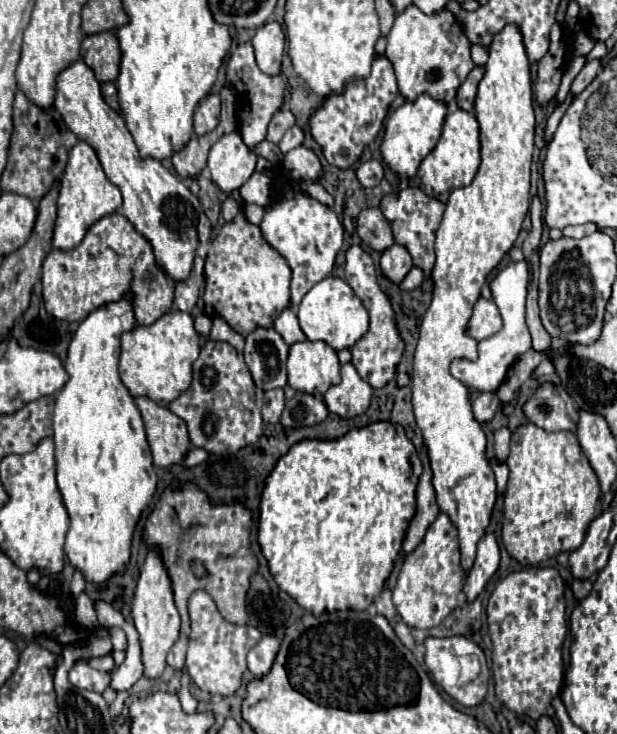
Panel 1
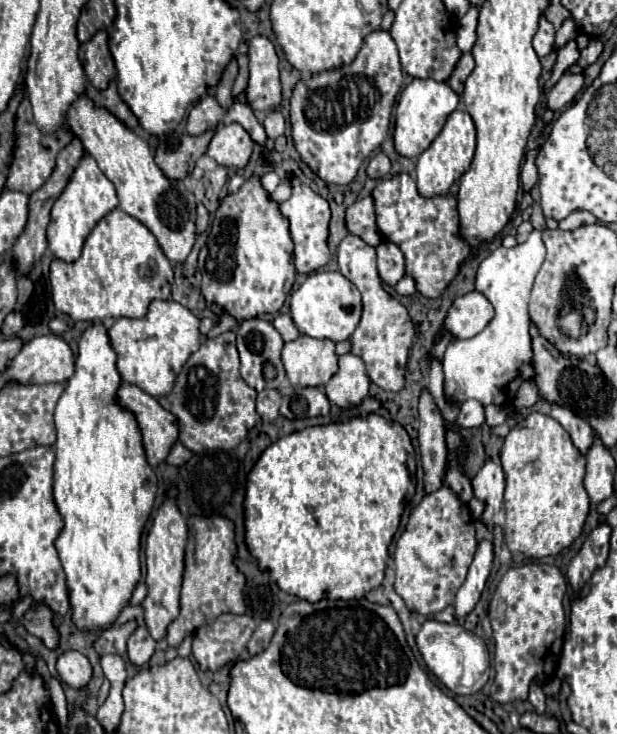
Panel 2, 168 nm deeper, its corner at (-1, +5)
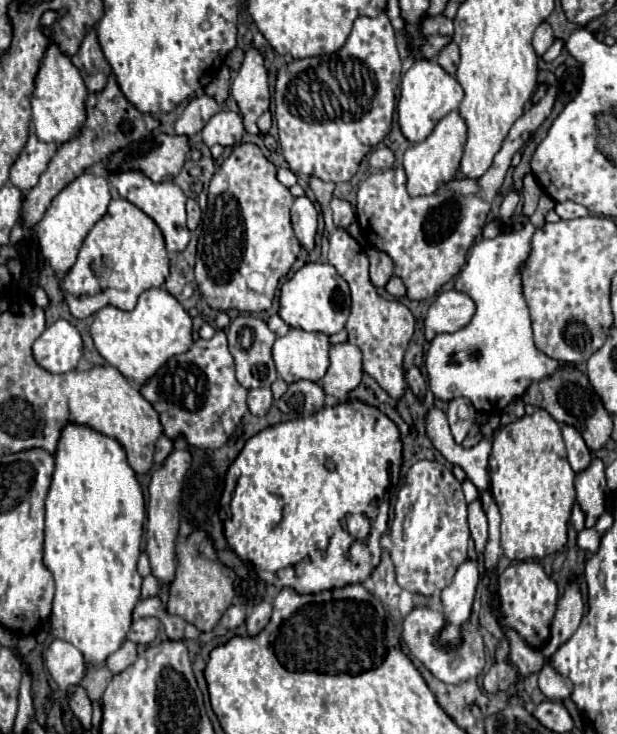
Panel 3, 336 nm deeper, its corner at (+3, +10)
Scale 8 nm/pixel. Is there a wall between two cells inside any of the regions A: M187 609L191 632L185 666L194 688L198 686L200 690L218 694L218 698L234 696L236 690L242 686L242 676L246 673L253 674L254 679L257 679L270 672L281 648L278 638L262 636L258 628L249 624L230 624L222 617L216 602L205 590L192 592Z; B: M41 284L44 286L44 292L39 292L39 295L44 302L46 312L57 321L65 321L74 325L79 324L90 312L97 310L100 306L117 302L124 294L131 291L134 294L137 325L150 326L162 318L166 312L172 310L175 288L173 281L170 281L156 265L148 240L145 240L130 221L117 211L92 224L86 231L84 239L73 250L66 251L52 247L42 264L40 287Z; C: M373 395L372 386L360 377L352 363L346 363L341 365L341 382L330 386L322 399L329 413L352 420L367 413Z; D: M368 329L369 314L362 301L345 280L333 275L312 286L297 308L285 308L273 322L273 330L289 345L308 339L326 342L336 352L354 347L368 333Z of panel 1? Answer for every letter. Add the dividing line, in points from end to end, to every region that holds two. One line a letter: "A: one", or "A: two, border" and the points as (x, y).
A: two, border (262, 636), (247, 652), (246, 670), (248, 672)
B: one
C: one
D: two, border (296, 308), (299, 327), (307, 338)

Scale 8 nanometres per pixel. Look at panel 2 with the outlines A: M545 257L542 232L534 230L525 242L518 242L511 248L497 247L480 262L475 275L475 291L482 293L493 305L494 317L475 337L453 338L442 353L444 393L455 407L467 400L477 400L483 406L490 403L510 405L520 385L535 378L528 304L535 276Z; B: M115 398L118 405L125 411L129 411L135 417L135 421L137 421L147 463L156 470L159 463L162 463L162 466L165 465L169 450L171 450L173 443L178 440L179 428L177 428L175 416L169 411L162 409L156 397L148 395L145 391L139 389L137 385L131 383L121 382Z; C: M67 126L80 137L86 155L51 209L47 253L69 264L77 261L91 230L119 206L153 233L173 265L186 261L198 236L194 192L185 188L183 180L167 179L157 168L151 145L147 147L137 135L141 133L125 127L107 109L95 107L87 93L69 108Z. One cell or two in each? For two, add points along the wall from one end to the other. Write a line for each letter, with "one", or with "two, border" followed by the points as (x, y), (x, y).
A: one
B: one
C: two, border (86, 154), (94, 160), (98, 168), (114, 187), (118, 205)

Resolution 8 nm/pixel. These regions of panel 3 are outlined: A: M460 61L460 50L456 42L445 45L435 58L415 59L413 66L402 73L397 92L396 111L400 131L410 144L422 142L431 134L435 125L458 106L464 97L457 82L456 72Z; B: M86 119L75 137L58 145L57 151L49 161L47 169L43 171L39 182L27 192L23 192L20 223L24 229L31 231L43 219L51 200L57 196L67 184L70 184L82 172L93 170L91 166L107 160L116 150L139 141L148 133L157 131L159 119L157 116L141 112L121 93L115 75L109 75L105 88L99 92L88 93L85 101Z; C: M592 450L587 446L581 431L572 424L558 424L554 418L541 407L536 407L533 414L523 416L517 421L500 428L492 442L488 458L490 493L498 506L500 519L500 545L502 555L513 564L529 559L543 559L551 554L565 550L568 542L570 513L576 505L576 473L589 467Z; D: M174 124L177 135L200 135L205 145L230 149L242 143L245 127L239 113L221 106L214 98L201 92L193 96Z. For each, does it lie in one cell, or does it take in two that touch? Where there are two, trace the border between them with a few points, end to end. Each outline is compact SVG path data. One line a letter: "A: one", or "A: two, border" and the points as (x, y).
A: two, border (435, 58), (450, 75), (455, 77)
B: one
C: two, border (560, 424), (561, 436), (566, 452), (565, 458), (575, 473)
D: two, border (223, 107), (204, 124), (200, 133)

